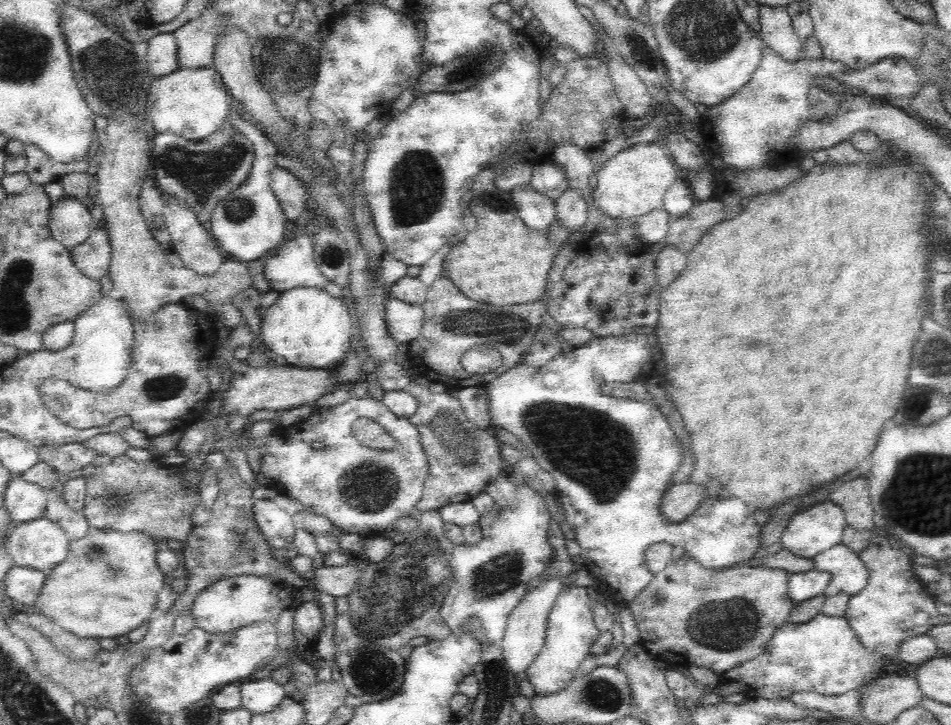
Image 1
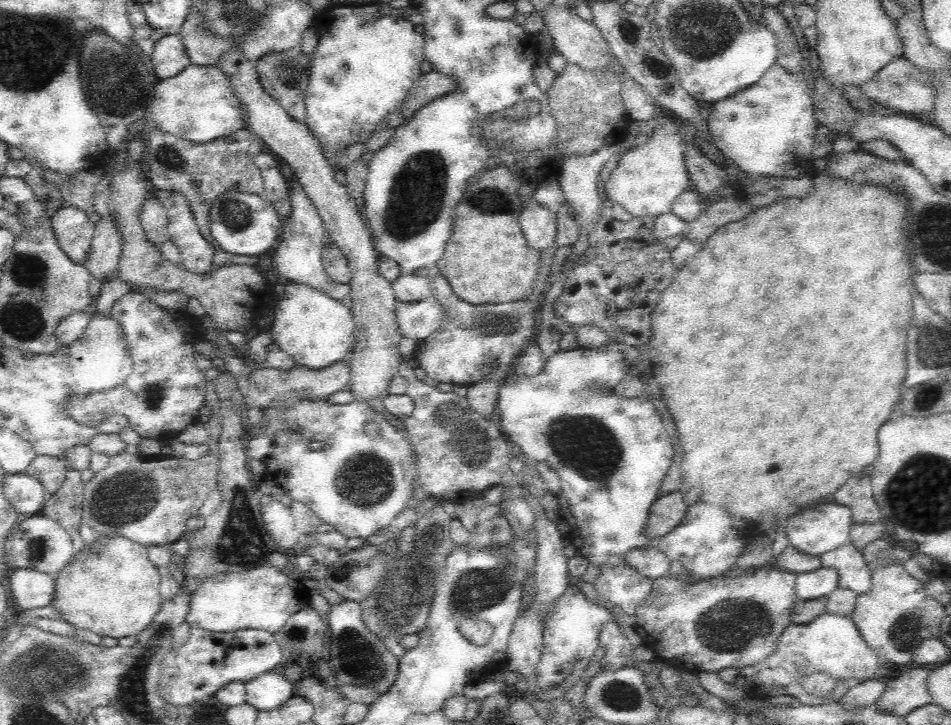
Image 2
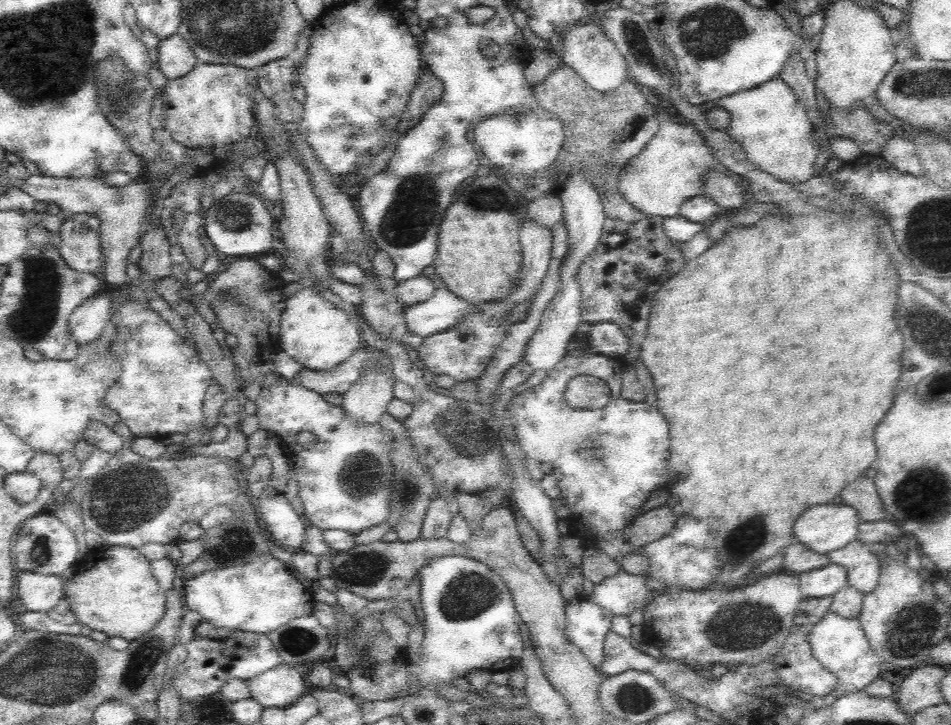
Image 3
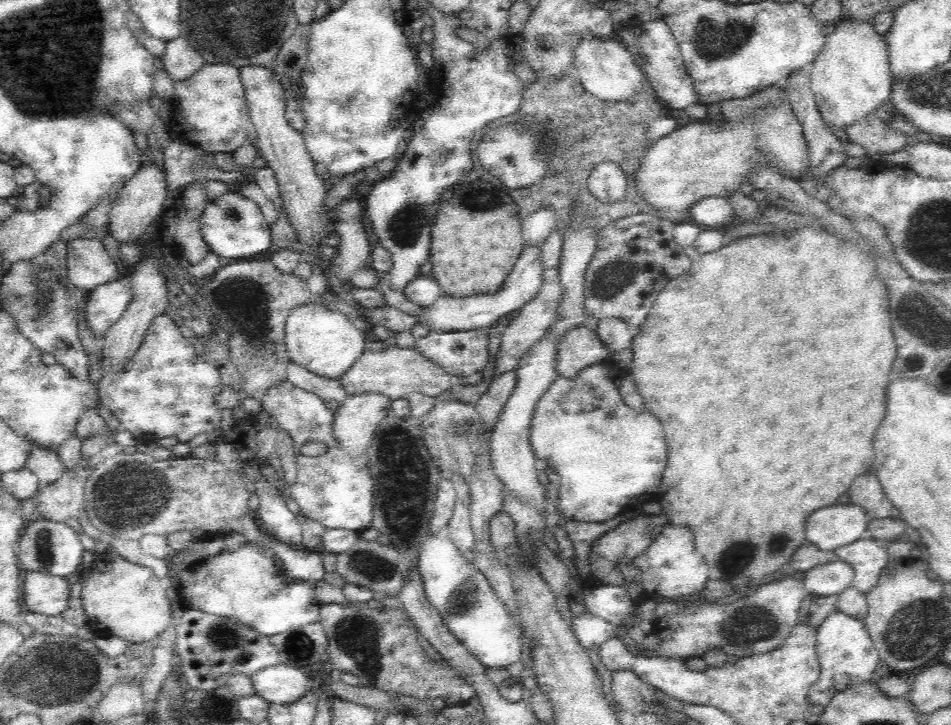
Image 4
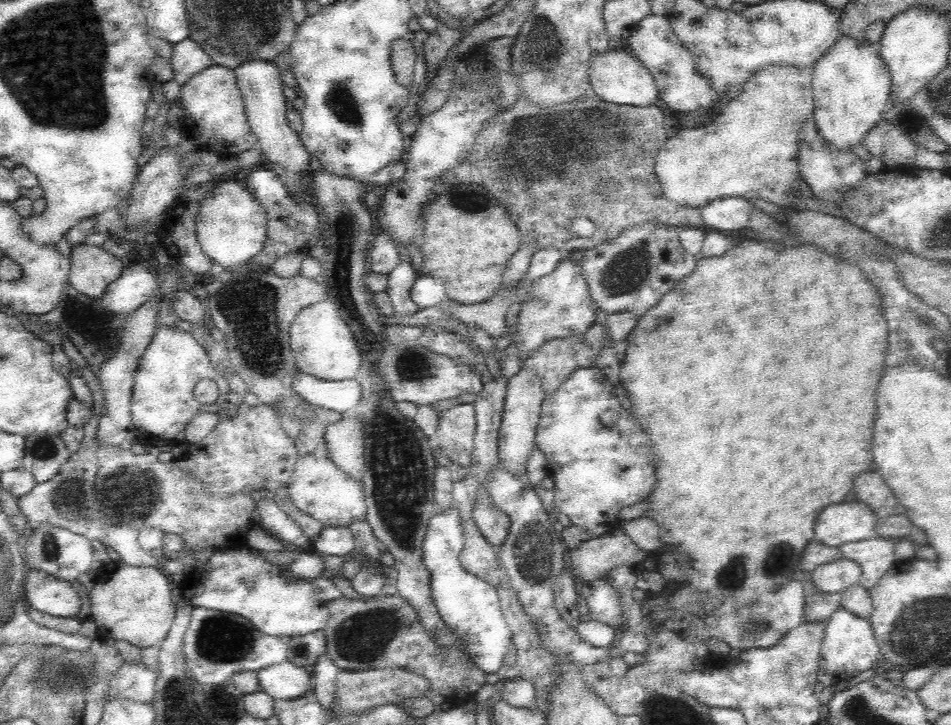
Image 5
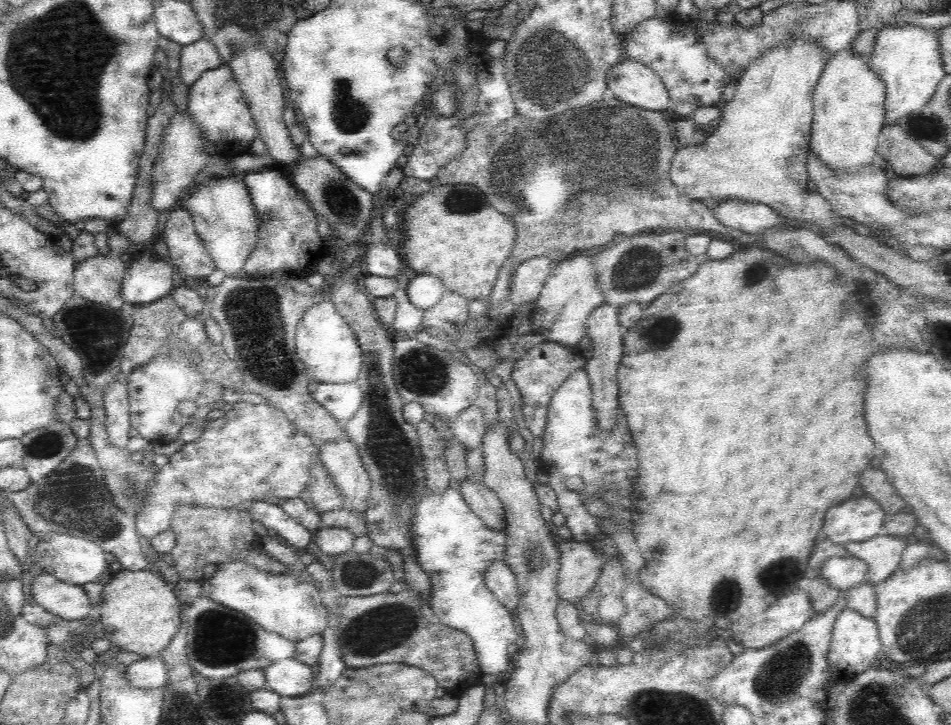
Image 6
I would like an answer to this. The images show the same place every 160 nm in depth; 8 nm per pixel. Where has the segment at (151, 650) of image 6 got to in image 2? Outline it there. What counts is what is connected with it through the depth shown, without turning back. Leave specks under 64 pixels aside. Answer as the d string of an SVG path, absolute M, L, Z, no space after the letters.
M100 533L92 542L85 543L82 550L55 576L54 599L51 604L62 615L62 620L70 622L77 629L86 628L101 637L117 639L134 636L152 622L164 602L159 591L160 579L159 568L150 562L146 546L124 536Z

